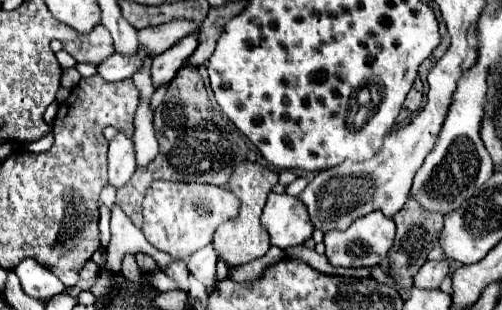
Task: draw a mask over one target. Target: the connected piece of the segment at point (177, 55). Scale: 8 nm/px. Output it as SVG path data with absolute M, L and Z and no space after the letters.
M198 35L184 37L180 43L176 43L176 45L170 47L168 51L164 51L164 53L160 53L158 57L152 59L152 69L150 69L150 73L152 73L152 85L154 85L154 89L168 85L168 83L176 77L178 69L180 69L180 67L186 63L186 59L194 53L196 43L198 43Z

